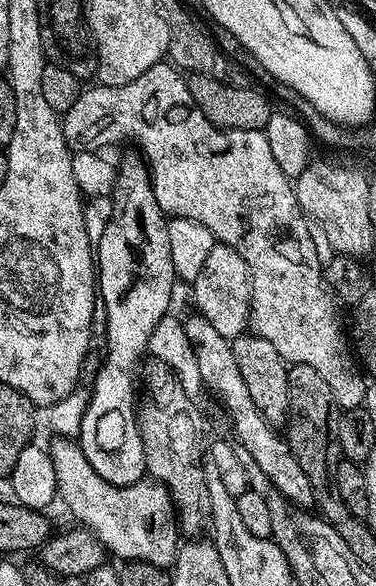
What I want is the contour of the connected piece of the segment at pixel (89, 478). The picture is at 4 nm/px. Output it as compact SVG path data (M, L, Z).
M59 437L52 440L54 441L52 447L50 446L50 454L54 461L58 499L61 504L64 502L68 506L69 513L76 518L75 522L96 535L100 547L103 550L113 551L120 561L135 561L158 565L165 569L171 568L176 561L176 552L182 546L182 536L178 530L172 498L168 495L164 484L157 483L151 477L145 477L134 485L115 487L102 481L102 477L98 477L98 473L90 469L90 461L86 461L79 442Z

